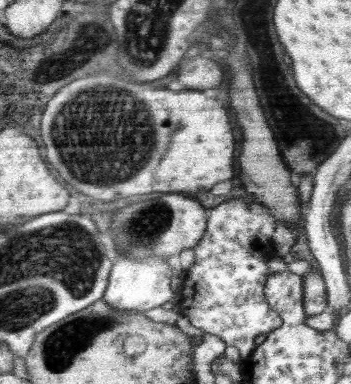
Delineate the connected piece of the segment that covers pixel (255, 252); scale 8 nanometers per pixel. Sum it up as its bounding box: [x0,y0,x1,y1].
[176,199,282,361]

